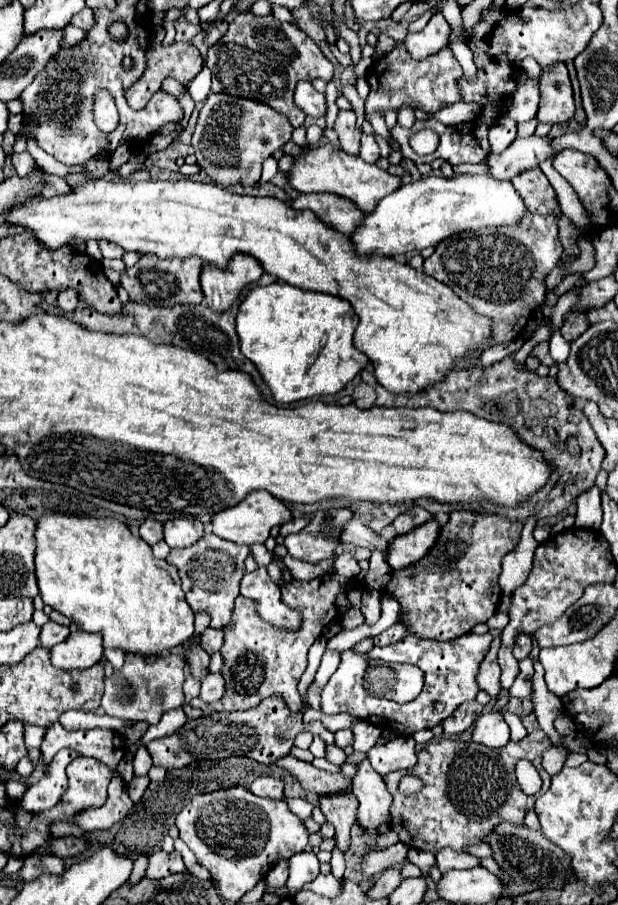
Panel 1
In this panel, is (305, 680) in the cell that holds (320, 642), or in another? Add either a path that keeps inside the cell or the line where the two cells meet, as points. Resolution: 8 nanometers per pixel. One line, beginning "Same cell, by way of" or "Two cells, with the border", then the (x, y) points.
Same cell, by way of (313, 661)

